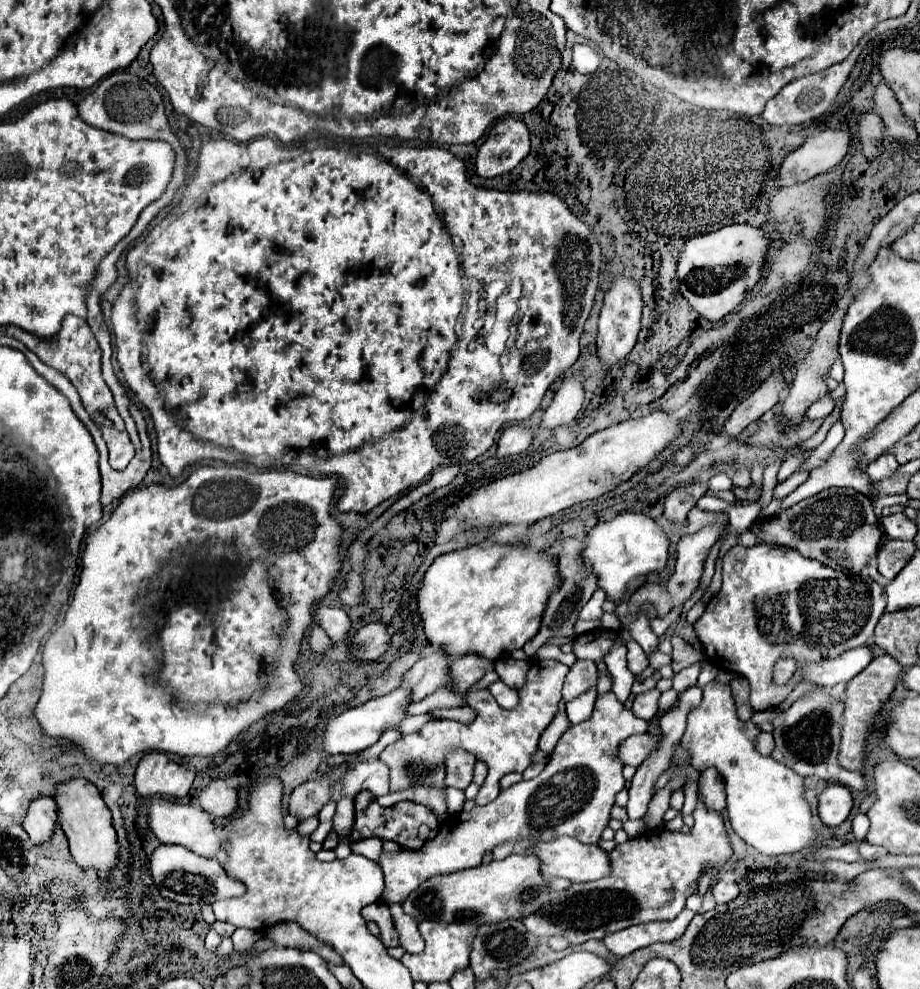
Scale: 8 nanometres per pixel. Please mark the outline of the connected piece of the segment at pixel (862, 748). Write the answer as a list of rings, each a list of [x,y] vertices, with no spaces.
[[[881,655],[875,657],[857,677],[853,677],[847,683],[845,689],[845,709],[843,709],[843,731],[841,731],[841,747],[839,747],[839,763],[849,769],[849,771],[857,771],[865,775],[865,753],[867,753],[867,737],[869,731],[877,719],[877,713],[883,709],[883,705],[889,701],[895,685],[897,685],[897,677],[903,671],[903,667],[891,657],[891,655]]]

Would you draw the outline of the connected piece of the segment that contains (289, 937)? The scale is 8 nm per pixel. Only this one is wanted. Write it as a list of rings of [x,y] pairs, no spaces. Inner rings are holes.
[[[293,921],[277,923],[271,929],[269,939],[273,939],[281,947],[295,947],[295,949],[301,949],[301,951],[313,951],[319,957],[323,957],[327,963],[341,965],[341,957],[337,955],[335,949],[331,949],[329,945],[323,945],[321,939],[313,937],[311,933],[305,933],[305,929],[301,929],[301,925],[293,923]]]

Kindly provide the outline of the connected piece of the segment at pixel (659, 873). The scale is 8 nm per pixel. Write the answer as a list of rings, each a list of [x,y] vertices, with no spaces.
[[[699,797],[692,815],[696,821],[689,833],[655,829],[617,845],[609,853],[613,867],[609,877],[591,883],[573,883],[557,913],[553,913],[553,905],[549,905],[547,909],[525,917],[525,927],[537,937],[565,935],[571,945],[581,945],[631,925],[675,919],[685,909],[687,897],[697,891],[703,865],[711,863],[721,869],[733,855],[721,813],[705,809],[705,803]]]

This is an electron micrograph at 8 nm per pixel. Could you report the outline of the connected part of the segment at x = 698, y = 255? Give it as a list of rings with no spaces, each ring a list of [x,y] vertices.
[[[747,223],[727,225],[719,231],[689,239],[679,257],[677,275],[681,281],[681,293],[693,311],[707,321],[721,321],[727,313],[731,313],[743,301],[745,291],[753,289],[761,279],[769,245],[771,239],[765,235],[765,231]]]

